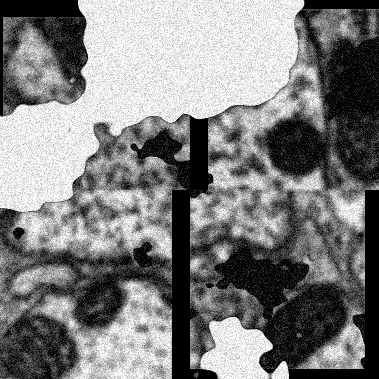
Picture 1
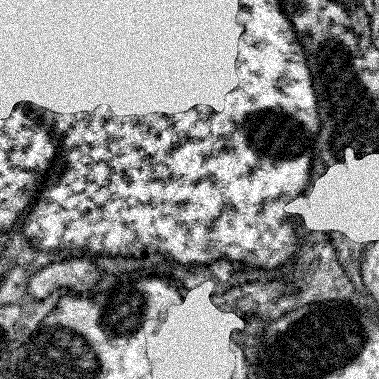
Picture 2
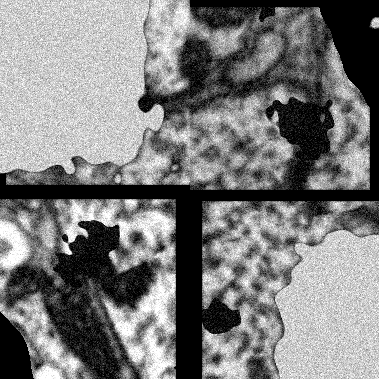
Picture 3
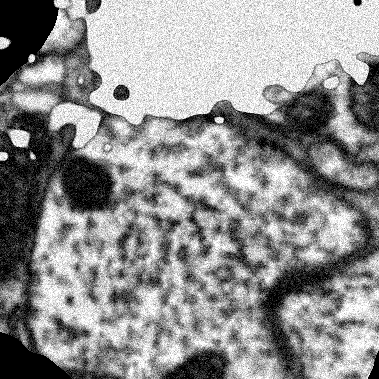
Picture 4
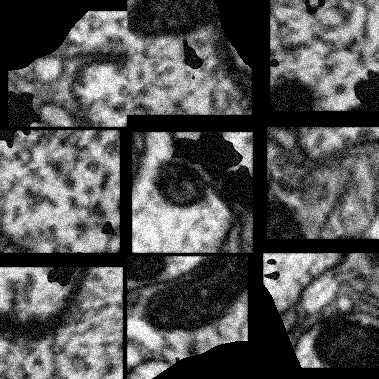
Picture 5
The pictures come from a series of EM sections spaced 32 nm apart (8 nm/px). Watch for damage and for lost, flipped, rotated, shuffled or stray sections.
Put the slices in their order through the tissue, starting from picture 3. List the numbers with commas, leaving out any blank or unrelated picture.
3, 1, 2, 4, 5

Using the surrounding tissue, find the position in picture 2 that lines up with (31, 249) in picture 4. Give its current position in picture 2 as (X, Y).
(307, 64)

